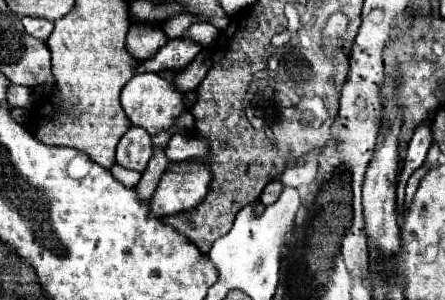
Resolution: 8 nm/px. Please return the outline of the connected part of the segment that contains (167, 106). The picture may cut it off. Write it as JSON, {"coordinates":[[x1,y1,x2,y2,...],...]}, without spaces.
{"coordinates":[[141,73,131,77,131,81,121,91,121,105,133,125,143,127,147,133,157,133,173,125,173,119,185,109,181,93,175,91,173,83,159,77,157,73]]}

